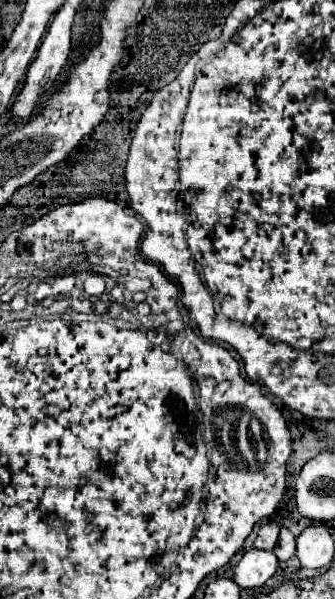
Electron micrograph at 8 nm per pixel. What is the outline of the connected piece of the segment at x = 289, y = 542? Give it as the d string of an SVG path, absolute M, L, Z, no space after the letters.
M285 527L281 529L273 553L277 555L279 561L287 561L287 559L291 559L295 555L295 537L293 537L293 533L289 529L285 529Z

